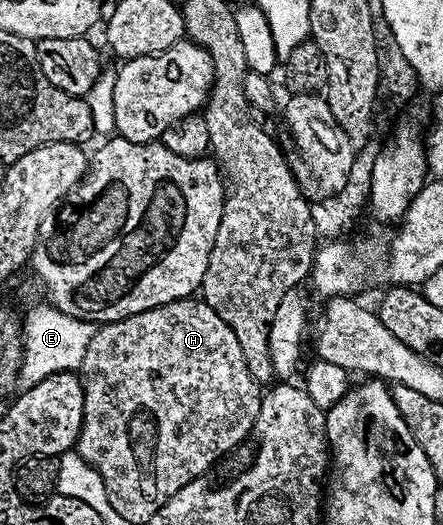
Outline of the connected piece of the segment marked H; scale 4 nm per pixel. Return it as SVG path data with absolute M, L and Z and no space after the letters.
M200 297L180 298L171 304L163 304L159 308L151 308L147 312L139 312L135 316L127 316L118 322L104 323L94 332L94 338L87 346L86 354L93 354L93 378L101 378L101 374L105 374L105 370L109 370L109 378L117 378L117 382L109 382L109 394L117 394L117 398L125 398L125 394L129 394L129 402L133 402L133 398L141 398L141 406L145 406L145 410L149 410L149 414L153 416L153 442L157 442L157 470L153 470L153 486L151 495L154 499L164 500L175 496L175 492L179 492L189 482L196 482L202 477L201 473L212 464L216 458L221 458L224 454L229 454L248 434L254 433L257 418L261 415L261 399L263 397L262 387L251 371L247 368L247 362L243 358L243 351L236 340L235 332L231 330L215 314L215 309L202 301Z

